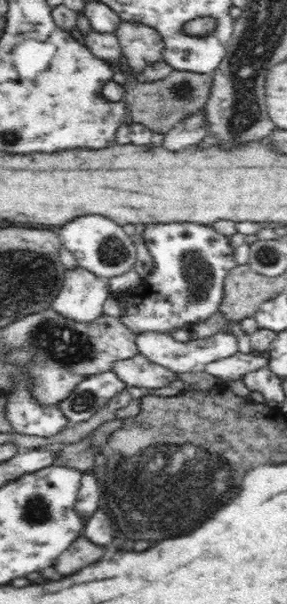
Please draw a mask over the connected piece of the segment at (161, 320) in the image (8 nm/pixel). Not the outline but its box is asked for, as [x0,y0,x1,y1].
[118,222,238,334]

